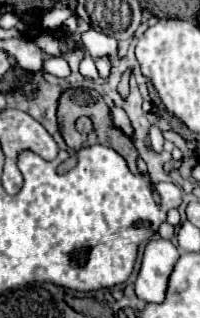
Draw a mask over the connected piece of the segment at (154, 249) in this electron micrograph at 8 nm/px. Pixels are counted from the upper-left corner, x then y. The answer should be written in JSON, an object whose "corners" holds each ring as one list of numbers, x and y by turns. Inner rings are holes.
{"corners":[[149,240,143,252,141,270,135,280,135,292,143,302,163,302,167,278,179,258,179,250,171,240]]}

